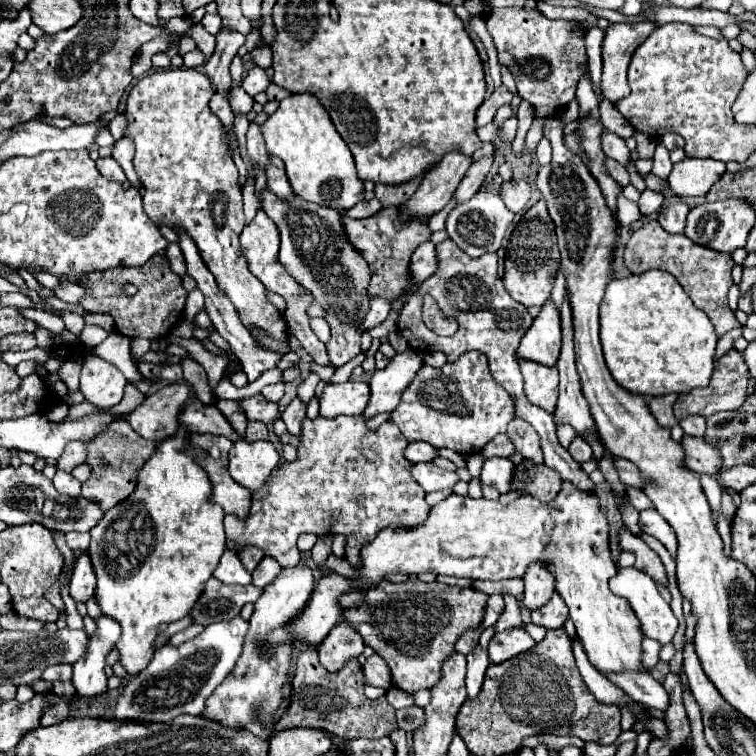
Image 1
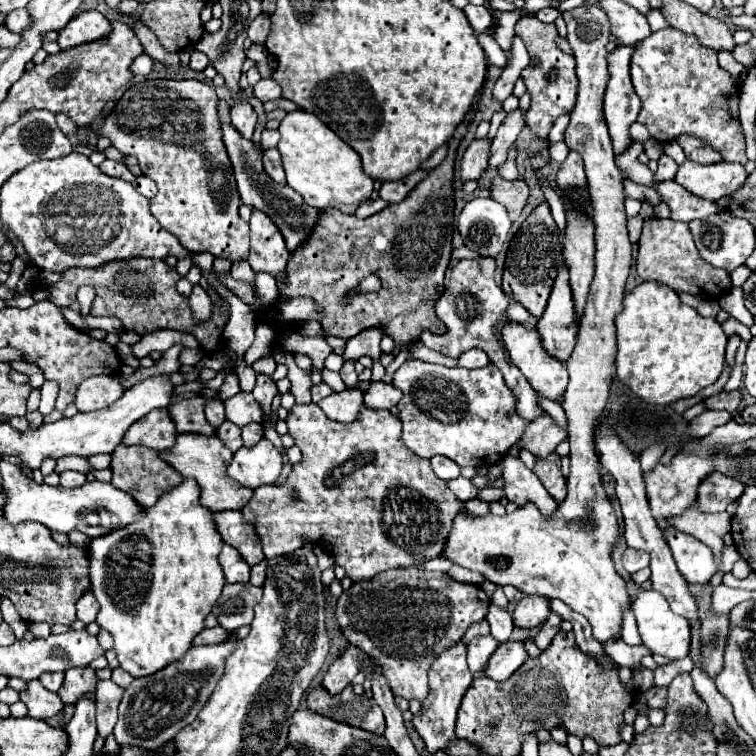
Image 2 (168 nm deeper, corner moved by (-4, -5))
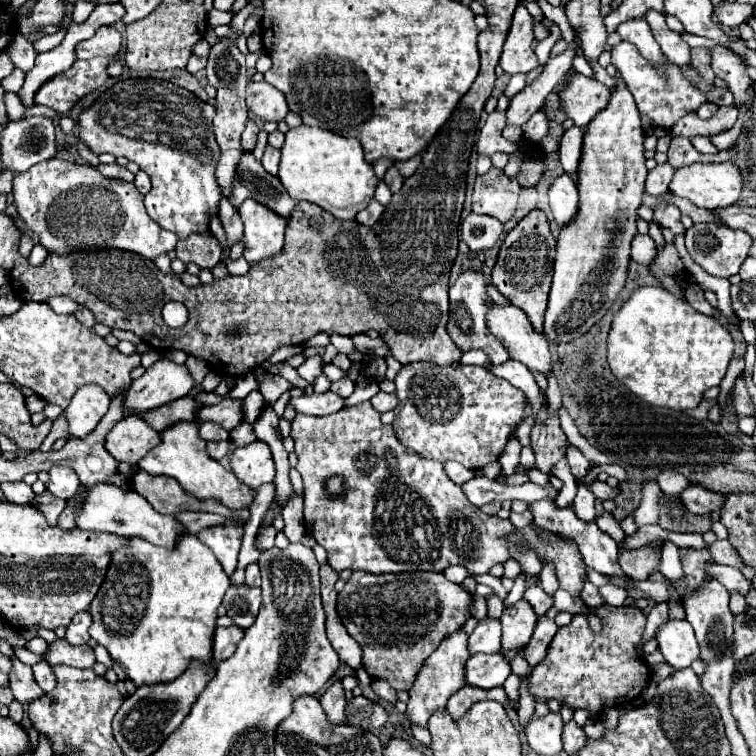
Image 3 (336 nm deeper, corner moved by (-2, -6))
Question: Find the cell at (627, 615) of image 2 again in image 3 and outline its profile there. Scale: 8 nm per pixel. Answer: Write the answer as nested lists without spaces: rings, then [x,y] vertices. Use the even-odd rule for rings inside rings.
[[[605,585],[599,589],[599,593],[605,599],[605,603],[613,605],[613,607],[621,607],[623,601],[627,599],[627,591],[621,587],[615,587],[615,585]]]

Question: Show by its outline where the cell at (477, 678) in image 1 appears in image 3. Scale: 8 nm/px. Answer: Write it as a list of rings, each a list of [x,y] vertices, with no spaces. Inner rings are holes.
[[[481,619],[469,635],[469,653],[497,653],[501,651],[501,623],[495,619]]]

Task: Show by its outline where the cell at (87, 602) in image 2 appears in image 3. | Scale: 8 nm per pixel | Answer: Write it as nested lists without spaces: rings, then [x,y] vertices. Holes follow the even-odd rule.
[[[89,611],[77,613],[71,621],[71,625],[67,627],[65,641],[69,641],[71,645],[87,643],[89,641],[89,627],[91,627],[91,613]]]

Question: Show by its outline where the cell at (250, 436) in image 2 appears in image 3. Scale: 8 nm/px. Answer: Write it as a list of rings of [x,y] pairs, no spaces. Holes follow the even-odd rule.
[[[241,423],[237,425],[233,431],[231,431],[231,441],[235,447],[245,447],[249,443],[253,443],[257,437],[255,437],[255,431],[249,423]]]

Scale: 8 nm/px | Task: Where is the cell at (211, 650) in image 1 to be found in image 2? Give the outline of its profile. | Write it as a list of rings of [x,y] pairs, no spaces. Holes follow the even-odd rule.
[[[231,636],[229,642],[217,646],[193,646],[181,660],[171,662],[165,670],[133,680],[119,704],[119,720],[113,730],[117,744],[135,746],[141,750],[157,750],[165,742],[171,742],[173,736],[191,724],[205,706],[211,690],[221,680],[225,658],[233,652],[235,642],[235,636]]]

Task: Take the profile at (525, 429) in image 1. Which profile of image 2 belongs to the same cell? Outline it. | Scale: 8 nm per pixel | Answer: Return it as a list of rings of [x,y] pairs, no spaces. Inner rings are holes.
[[[543,414],[527,426],[521,438],[529,452],[547,458],[547,454],[551,454],[561,442],[567,440],[567,432],[549,414]]]

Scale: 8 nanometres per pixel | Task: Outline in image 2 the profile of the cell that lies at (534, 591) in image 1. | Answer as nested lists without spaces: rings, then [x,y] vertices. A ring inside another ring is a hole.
[[[523,596],[515,610],[513,610],[513,624],[515,628],[535,628],[539,626],[547,616],[549,610],[549,598],[537,598],[537,596]]]

